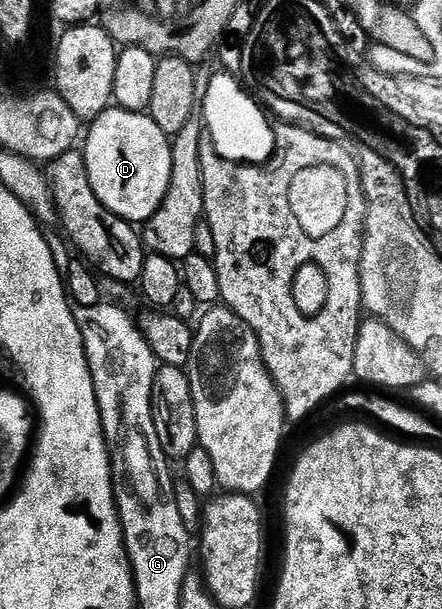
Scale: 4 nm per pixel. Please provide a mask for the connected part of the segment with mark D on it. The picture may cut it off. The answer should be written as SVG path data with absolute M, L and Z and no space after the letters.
M110 106L102 116L88 125L87 135L84 137L83 155L87 174L91 178L91 190L119 218L129 221L134 226L144 225L146 220L159 210L163 198L167 194L167 186L171 182L171 150L170 137L165 135L159 126L145 112L132 112L126 108Z

